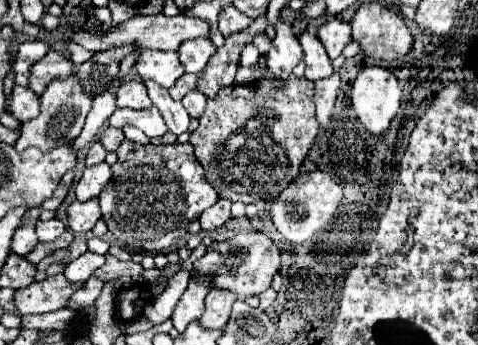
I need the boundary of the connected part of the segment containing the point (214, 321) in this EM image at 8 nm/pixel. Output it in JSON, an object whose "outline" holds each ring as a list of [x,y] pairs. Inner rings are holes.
{"outline":[[[212,288],[206,296],[206,310],[200,318],[200,324],[204,328],[224,328],[228,318],[230,318],[230,310],[232,304],[238,300],[236,294],[232,294],[230,290],[218,290]]]}

